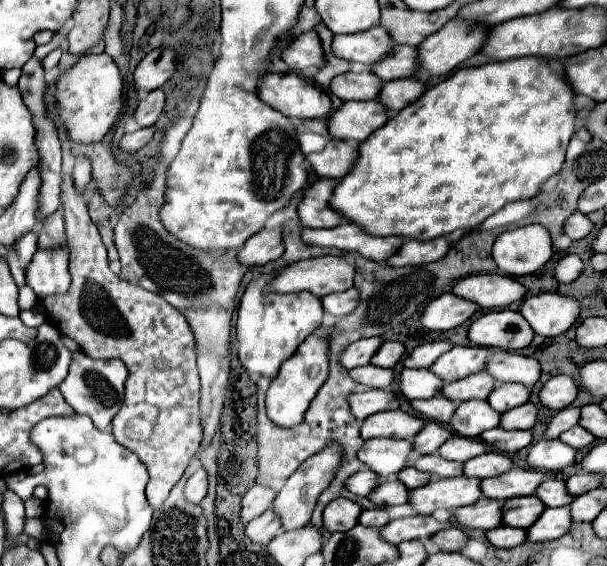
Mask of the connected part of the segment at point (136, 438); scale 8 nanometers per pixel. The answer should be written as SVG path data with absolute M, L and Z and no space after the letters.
M72 181L64 185L62 191L64 205L64 221L66 221L66 245L70 249L70 275L72 283L64 295L44 297L40 303L50 313L54 327L78 341L82 351L94 359L120 359L128 369L124 403L116 417L112 419L114 439L138 455L138 459L146 465L150 481L146 485L148 503L156 509L162 505L170 493L170 489L180 481L184 469L188 467L192 455L198 451L202 441L202 423L200 423L200 377L196 369L196 351L194 351L194 335L182 317L170 303L162 297L142 289L140 285L132 285L118 275L114 275L108 267L106 247L102 245L100 233L96 225L90 221L86 201L74 191Z

